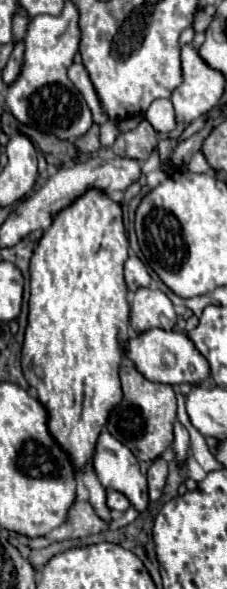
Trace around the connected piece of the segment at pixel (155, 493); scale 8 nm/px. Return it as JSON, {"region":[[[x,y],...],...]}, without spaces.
{"region":[[[159,456],[147,472],[147,480],[149,480],[149,498],[153,502],[157,502],[162,496],[163,486],[167,480],[167,460],[163,456]]]}

